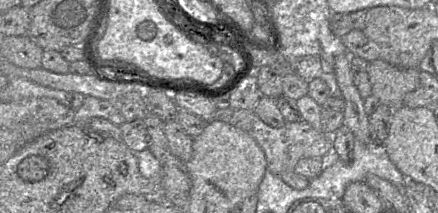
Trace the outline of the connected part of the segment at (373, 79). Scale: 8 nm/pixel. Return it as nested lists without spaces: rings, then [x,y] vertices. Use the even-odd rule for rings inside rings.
[[[380,58],[368,62],[367,71],[372,94],[392,109],[403,106],[404,96],[419,84],[419,69],[396,67]]]

